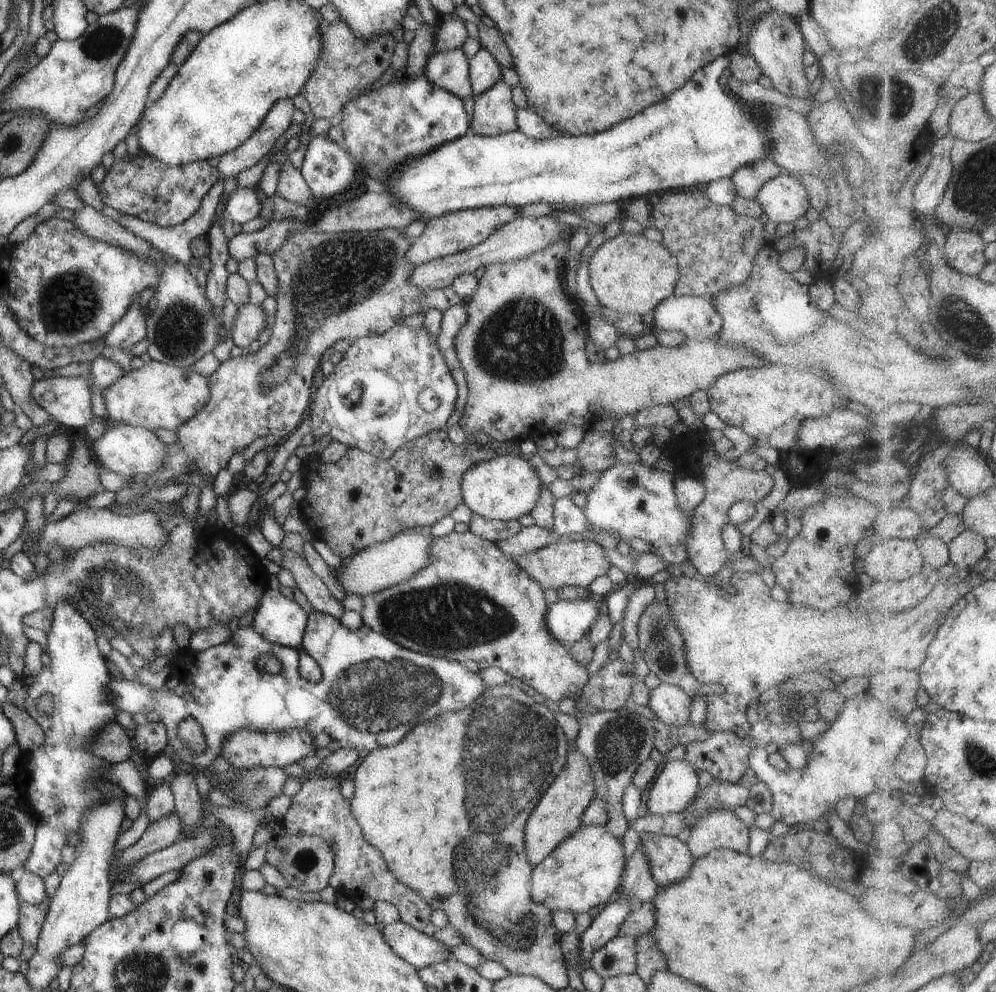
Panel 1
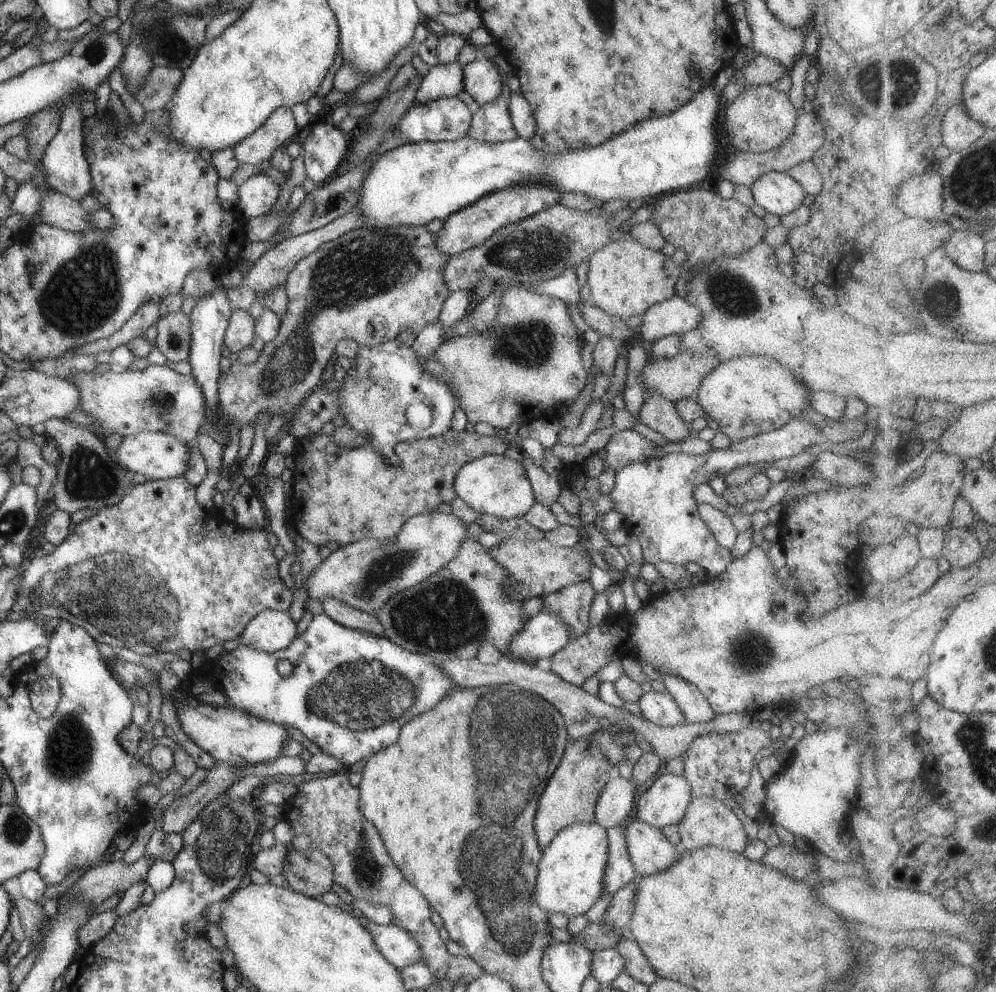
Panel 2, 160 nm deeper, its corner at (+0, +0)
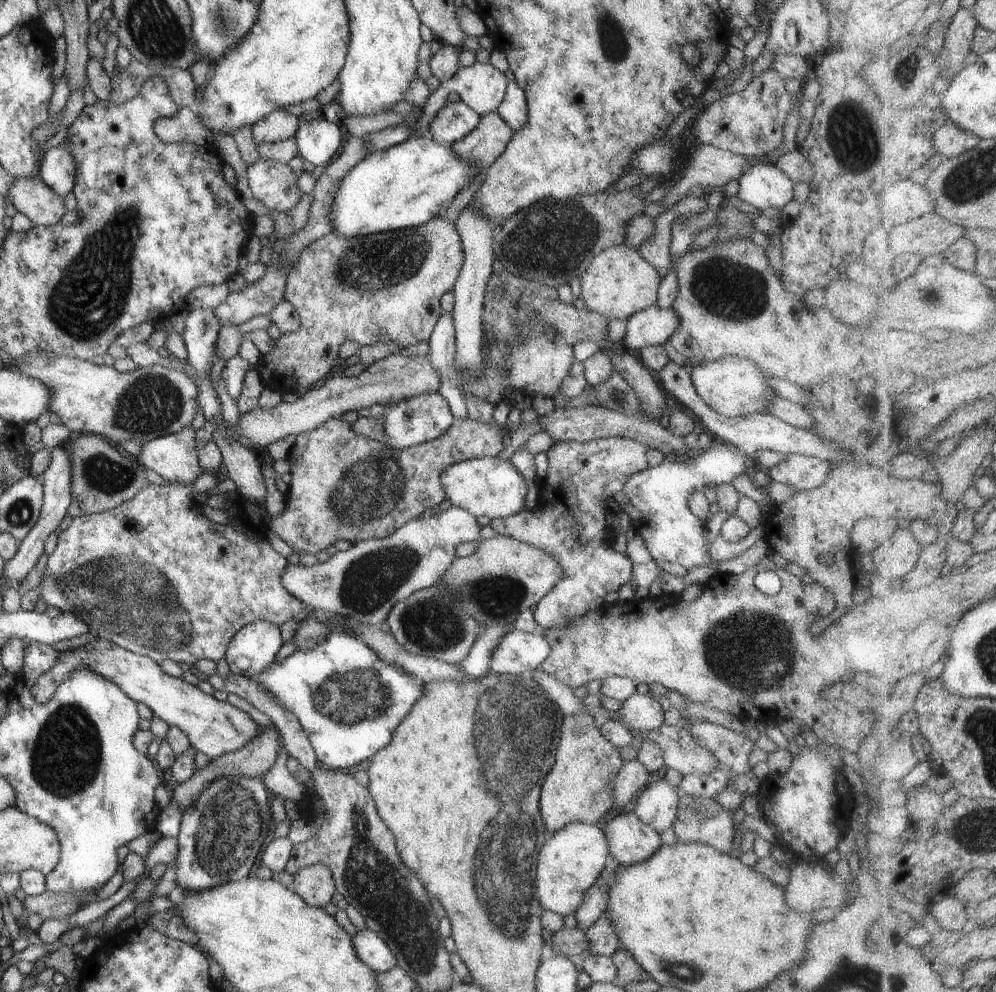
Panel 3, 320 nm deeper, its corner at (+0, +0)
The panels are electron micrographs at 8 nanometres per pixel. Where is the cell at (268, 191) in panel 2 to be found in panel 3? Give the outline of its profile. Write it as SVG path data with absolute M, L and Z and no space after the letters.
M259 157L247 167L246 177L251 194L273 212L287 212L300 201L297 176L287 163Z

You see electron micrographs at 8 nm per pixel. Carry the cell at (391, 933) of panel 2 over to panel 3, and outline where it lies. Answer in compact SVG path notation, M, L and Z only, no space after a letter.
M367 929L352 936L352 945L359 960L374 973L384 973L396 965L396 960L387 945L374 932Z

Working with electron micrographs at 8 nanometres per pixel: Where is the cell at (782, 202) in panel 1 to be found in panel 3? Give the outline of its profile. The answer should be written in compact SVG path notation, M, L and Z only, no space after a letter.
M755 163L753 166L744 170L737 178L738 190L737 198L755 208L763 211L765 208L781 209L793 197L793 184L775 165L769 163Z

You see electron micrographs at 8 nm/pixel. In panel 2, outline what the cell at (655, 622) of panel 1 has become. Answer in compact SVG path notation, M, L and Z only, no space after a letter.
M661 673L659 680L684 714L683 723L704 723L716 715L696 686L666 673Z

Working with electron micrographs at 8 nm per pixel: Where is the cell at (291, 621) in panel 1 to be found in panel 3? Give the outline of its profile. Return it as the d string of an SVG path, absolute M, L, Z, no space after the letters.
M267 621L247 623L231 637L223 659L230 673L253 677L274 662L282 644L278 626Z

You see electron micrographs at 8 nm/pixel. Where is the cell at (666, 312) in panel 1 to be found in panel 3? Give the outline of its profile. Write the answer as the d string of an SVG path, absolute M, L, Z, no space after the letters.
M655 304L637 311L626 320L622 345L627 350L641 350L662 345L678 325L678 316L671 307L659 309Z

